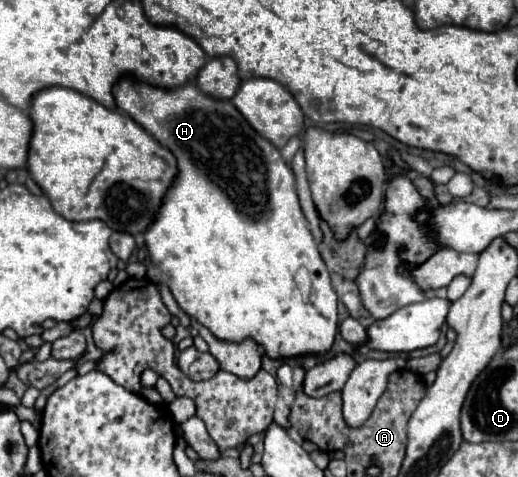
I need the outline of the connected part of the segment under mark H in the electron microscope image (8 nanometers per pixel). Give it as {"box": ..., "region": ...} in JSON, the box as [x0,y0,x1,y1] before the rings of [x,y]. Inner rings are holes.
{"box":[114,78,338,360],"region":[[[124,78],[122,82],[118,82],[114,86],[114,98],[116,98],[118,108],[128,112],[144,130],[148,130],[158,142],[162,142],[178,158],[178,168],[180,168],[178,178],[174,180],[174,186],[170,186],[170,190],[166,192],[166,202],[162,204],[162,210],[158,210],[158,218],[156,218],[154,226],[150,226],[150,230],[146,230],[146,234],[144,234],[150,263],[152,266],[157,267],[156,272],[161,276],[161,281],[170,288],[170,292],[176,298],[178,306],[188,316],[192,316],[202,326],[206,326],[218,340],[242,342],[246,338],[252,338],[258,346],[264,348],[266,356],[270,356],[272,360],[292,358],[292,356],[306,356],[306,354],[324,356],[326,352],[330,352],[330,348],[334,344],[336,330],[338,330],[338,296],[336,296],[336,292],[334,292],[334,288],[330,284],[330,274],[326,270],[326,264],[324,264],[324,260],[322,260],[322,256],[318,252],[318,246],[316,246],[316,242],[314,242],[314,238],[312,238],[312,234],[308,230],[306,218],[304,218],[304,214],[300,210],[300,202],[298,202],[298,196],[296,196],[294,174],[288,168],[288,164],[284,162],[284,158],[280,156],[280,152],[266,138],[262,138],[246,122],[246,118],[242,118],[242,114],[234,108],[234,104],[230,100],[216,100],[216,98],[210,98],[210,96],[202,94],[194,86],[194,82],[188,82],[186,86],[180,86],[180,88],[174,88],[174,90],[162,90],[162,88],[154,88],[154,86],[142,84],[142,82],[132,82],[132,78]],[[302,266],[310,272],[310,278],[312,278],[312,294],[310,294],[308,302],[302,300],[302,294],[300,294],[300,290],[296,286],[296,280],[294,280],[294,274]]]}

